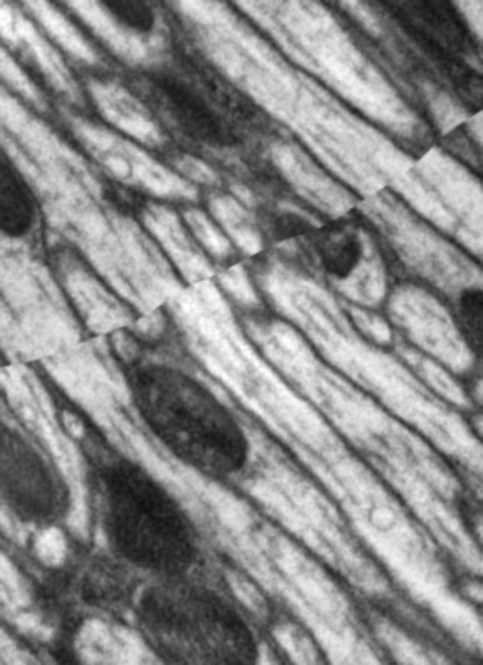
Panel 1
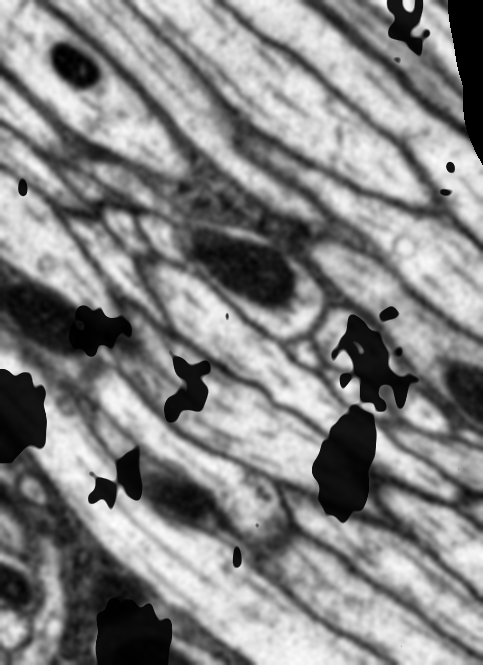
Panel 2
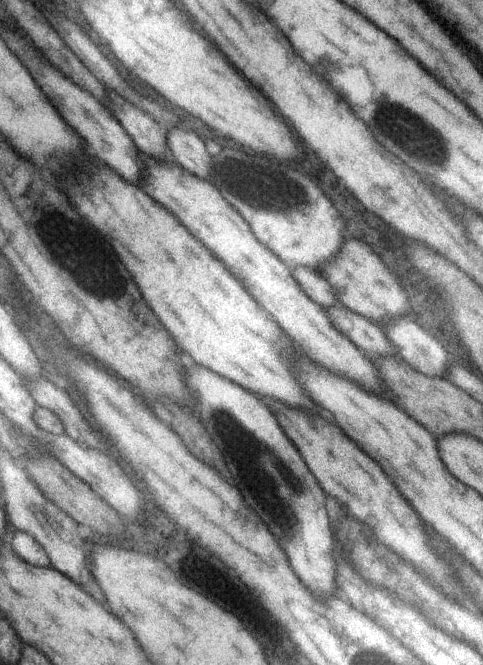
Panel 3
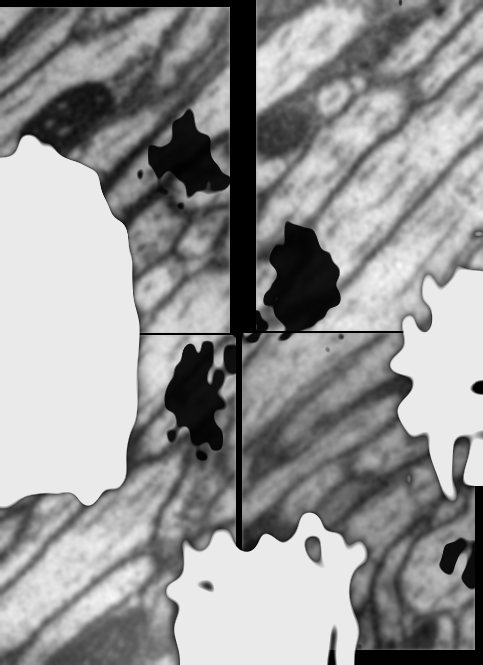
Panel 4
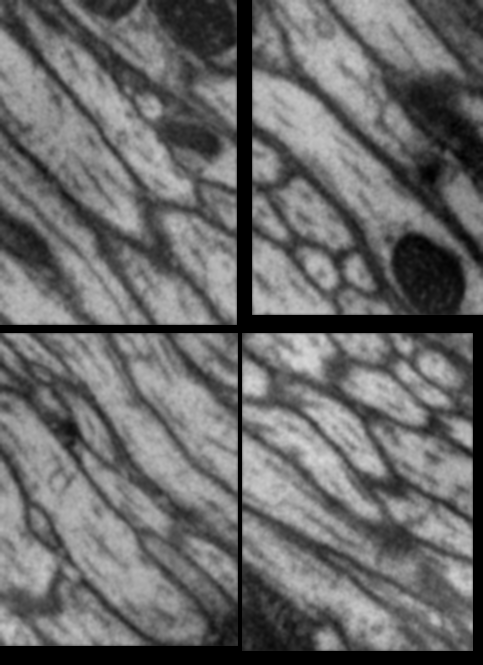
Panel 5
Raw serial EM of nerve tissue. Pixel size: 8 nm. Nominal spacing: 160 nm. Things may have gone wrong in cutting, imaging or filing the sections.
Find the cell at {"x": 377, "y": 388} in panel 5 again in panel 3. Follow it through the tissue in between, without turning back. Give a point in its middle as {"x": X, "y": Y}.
{"x": 475, "y": 462}

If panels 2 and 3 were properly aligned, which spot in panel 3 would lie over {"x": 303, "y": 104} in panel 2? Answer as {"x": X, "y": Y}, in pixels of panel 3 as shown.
{"x": 364, "y": 62}

